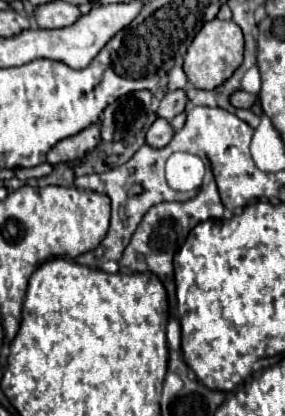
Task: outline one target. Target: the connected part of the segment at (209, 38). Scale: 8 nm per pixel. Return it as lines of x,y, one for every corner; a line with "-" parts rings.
208,20
192,40
186,56
184,56
184,72
188,76
188,82
194,88
202,90
214,90
222,82
226,82
234,70
242,64
242,52
244,52
244,38
238,24
232,20

